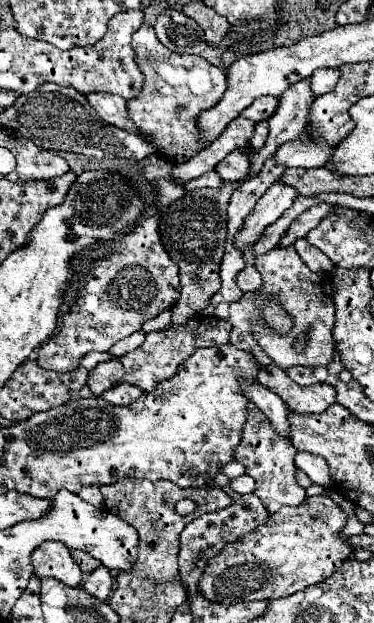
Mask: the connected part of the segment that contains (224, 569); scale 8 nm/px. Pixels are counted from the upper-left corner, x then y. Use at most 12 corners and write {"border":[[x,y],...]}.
{"border":[[328,495],[282,507],[204,569],[210,601],[274,599],[354,549]]}

